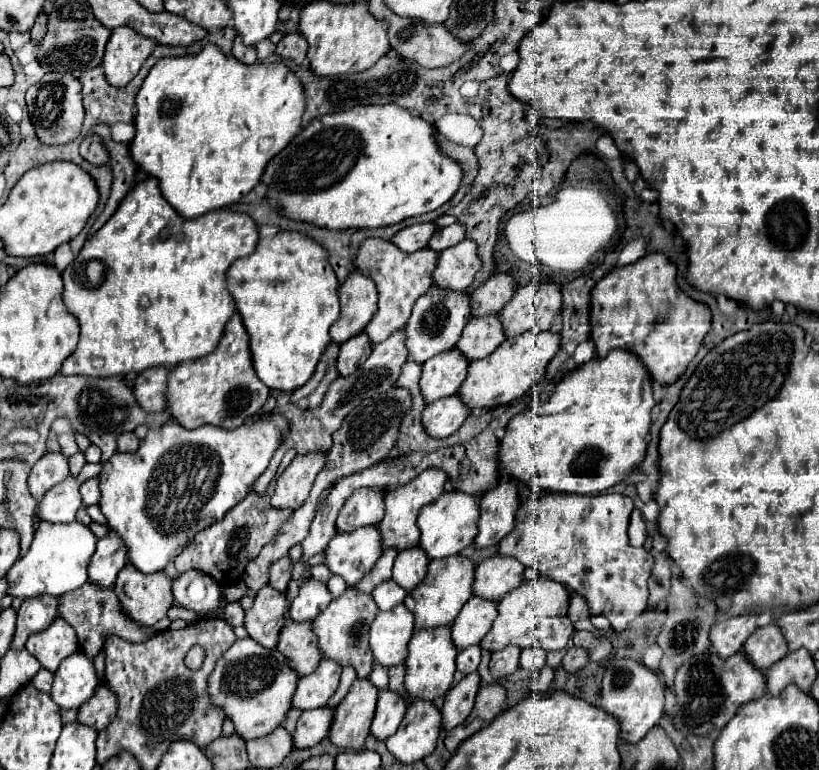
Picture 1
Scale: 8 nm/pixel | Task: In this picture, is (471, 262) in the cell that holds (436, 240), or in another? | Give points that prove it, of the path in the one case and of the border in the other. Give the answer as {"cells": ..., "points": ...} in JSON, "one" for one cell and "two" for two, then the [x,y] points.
{"cells":"two","points":[[440,253],[449,247],[453,247],[453,245],[458,245],[466,238]]}

